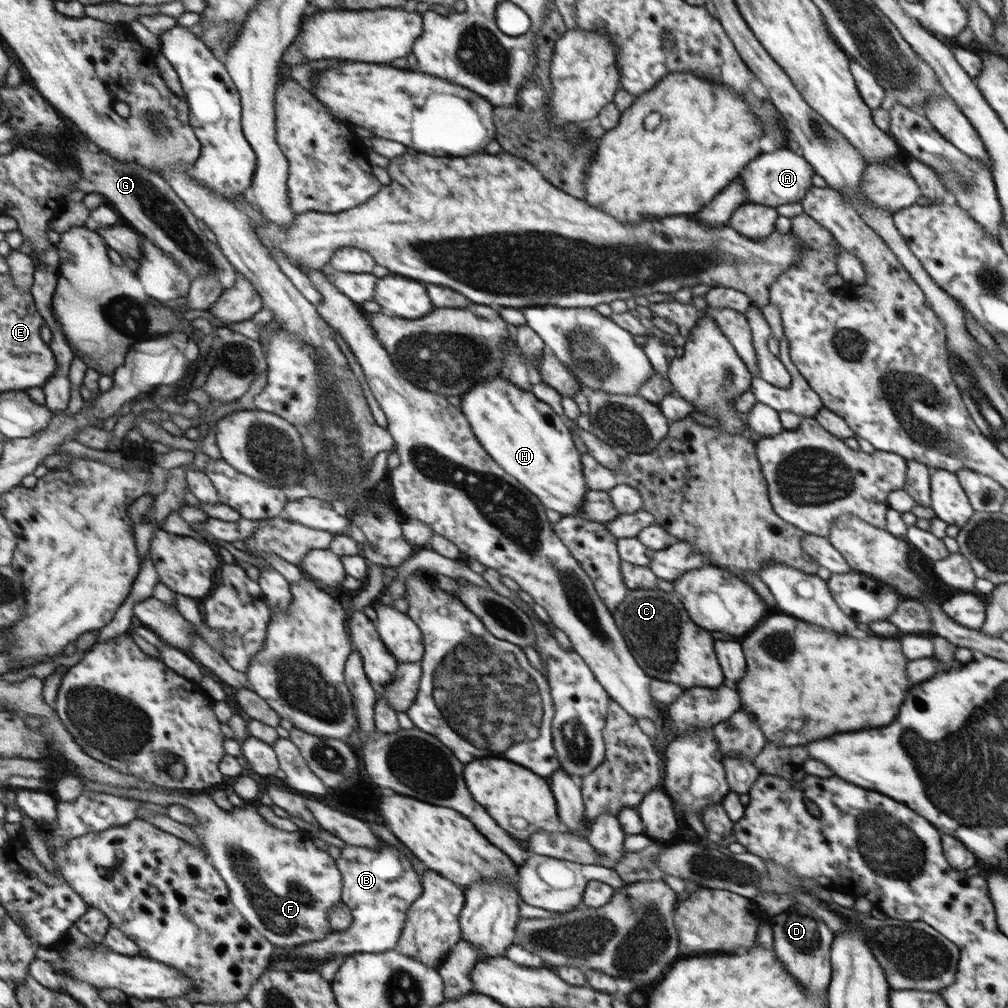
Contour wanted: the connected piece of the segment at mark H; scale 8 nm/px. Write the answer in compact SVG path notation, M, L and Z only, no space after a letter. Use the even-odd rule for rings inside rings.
M501 375L494 376L492 380L486 380L482 384L476 384L469 392L460 395L460 409L468 418L470 426L477 435L477 439L485 447L486 452L507 473L517 477L530 493L538 497L546 509L554 510L564 516L581 516L585 506L585 496L589 492L586 484L584 462L580 462L580 452L576 450L570 430L566 428L564 420L554 412L546 402L538 400L532 391L526 392L518 386L514 386L510 380L504 380Z

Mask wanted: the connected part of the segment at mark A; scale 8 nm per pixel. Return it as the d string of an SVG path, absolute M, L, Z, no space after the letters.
M796 148L777 149L770 154L762 154L758 156L758 160L754 160L754 164L750 164L750 168L745 170L748 172L742 172L738 181L742 181L746 187L746 202L771 207L801 201L812 186L812 174L814 174L812 166L802 158Z

